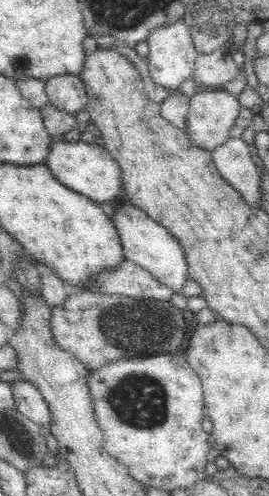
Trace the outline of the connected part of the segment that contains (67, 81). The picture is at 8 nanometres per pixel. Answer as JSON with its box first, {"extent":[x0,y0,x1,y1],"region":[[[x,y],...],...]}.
{"extent":[46,74,88,115],"region":[[[79,74],[59,75],[46,82],[50,105],[77,115],[88,103],[87,89]]]}

